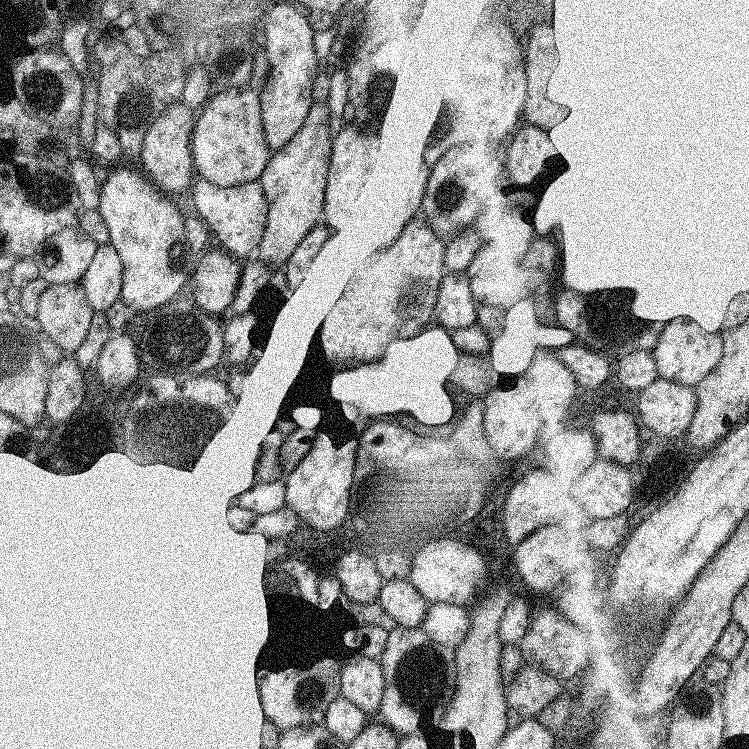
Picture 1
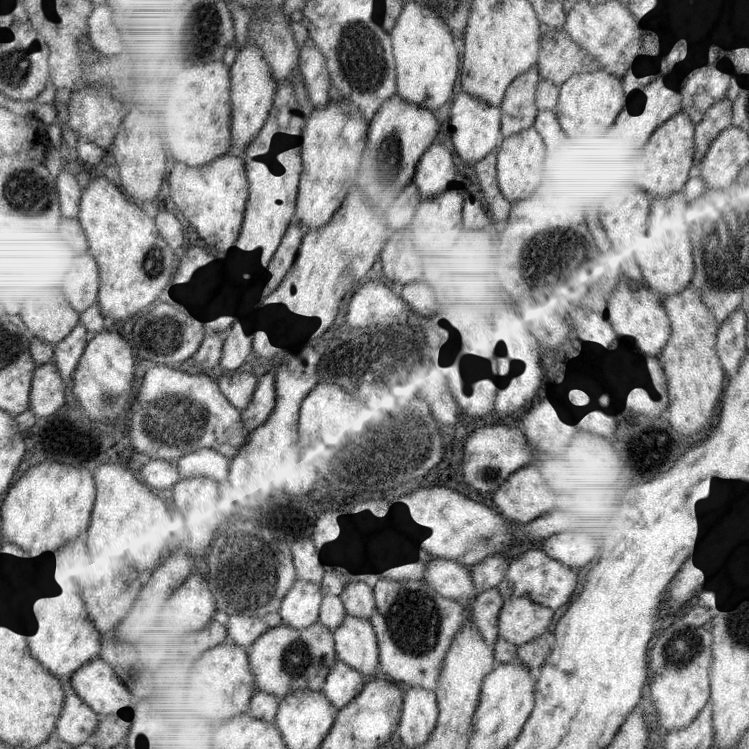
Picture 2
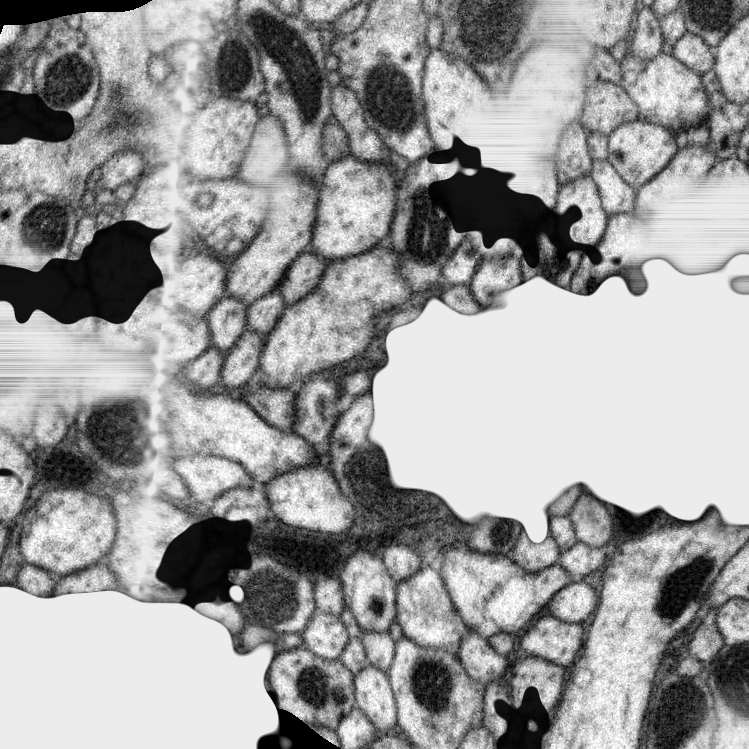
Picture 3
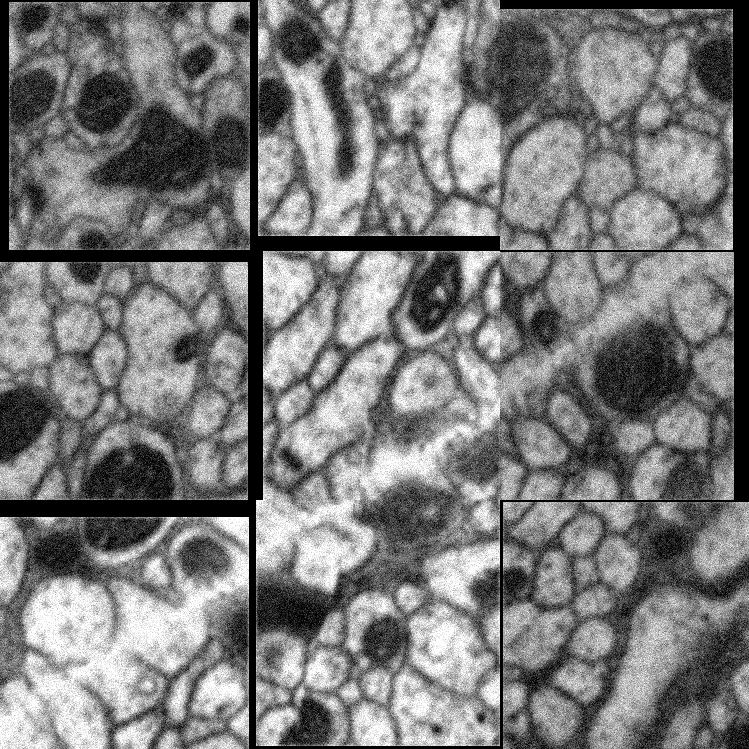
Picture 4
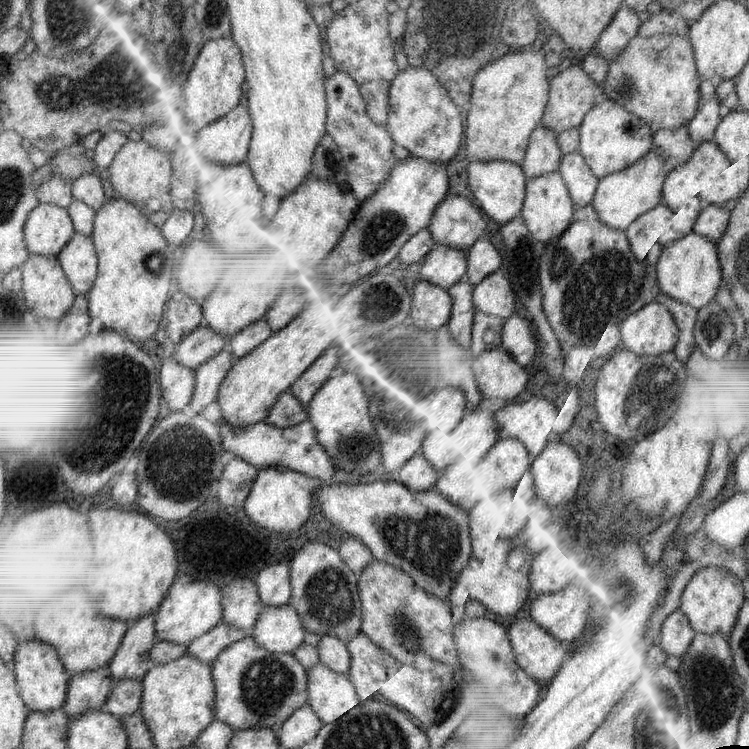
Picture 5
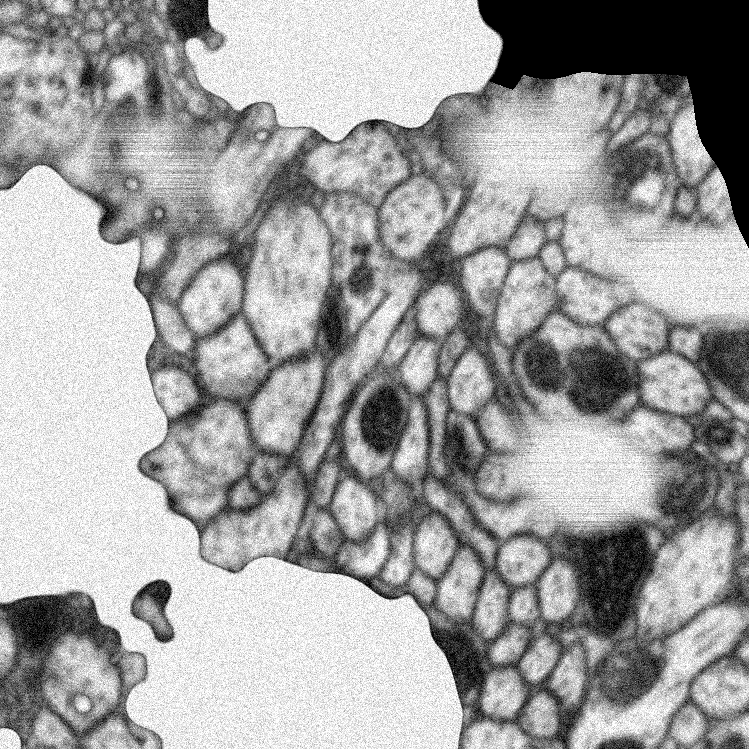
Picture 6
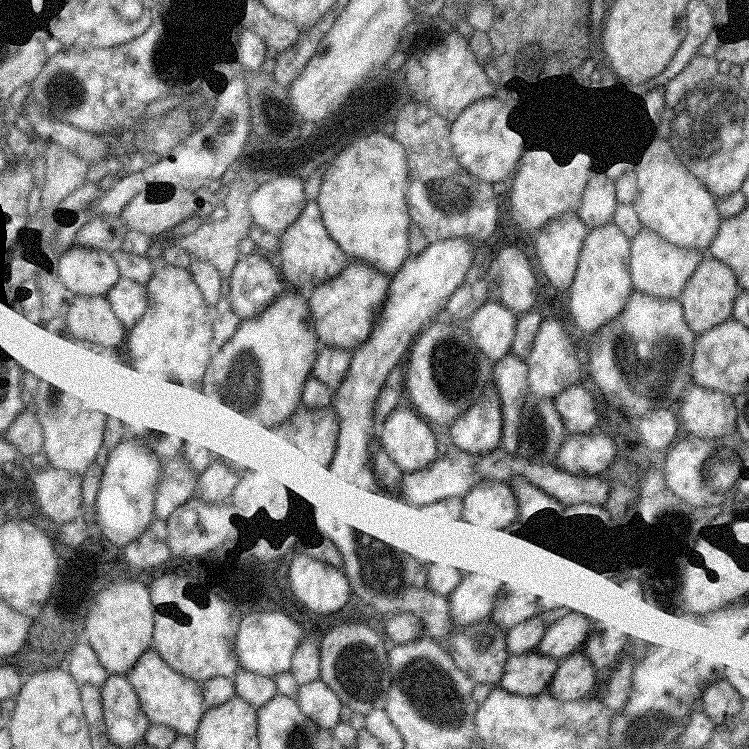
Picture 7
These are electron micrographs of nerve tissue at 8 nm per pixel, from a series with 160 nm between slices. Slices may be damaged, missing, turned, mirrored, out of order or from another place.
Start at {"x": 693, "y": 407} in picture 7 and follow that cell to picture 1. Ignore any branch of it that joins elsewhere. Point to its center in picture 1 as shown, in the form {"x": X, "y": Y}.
{"x": 688, "y": 349}

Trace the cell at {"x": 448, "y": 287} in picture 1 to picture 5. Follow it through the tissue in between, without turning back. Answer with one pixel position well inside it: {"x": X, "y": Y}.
{"x": 430, "y": 311}

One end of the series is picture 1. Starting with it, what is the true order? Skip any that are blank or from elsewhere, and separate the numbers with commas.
1, 2, 3, 4, 5, 6, 7

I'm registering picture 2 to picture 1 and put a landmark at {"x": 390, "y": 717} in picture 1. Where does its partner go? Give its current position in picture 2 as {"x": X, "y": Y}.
{"x": 384, "y": 662}

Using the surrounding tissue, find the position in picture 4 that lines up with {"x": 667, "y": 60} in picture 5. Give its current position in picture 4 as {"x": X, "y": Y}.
{"x": 692, "y": 160}

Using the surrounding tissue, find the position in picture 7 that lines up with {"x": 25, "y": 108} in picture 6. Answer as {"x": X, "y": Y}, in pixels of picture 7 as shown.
{"x": 76, "y": 2}

